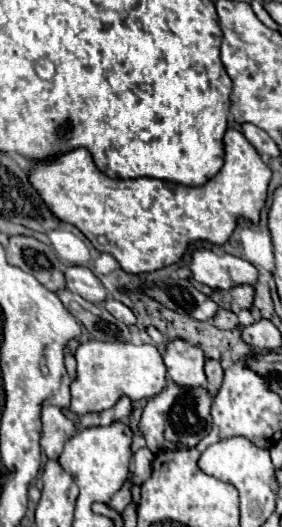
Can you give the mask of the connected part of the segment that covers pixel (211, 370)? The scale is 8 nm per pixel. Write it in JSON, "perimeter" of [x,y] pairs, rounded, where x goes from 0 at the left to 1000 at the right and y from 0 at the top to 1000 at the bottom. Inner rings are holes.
{"perimeter":[[[730,683],[723,698],[730,698],[730,713],[738,713],[738,736],[730,740],[759,751],[780,740],[780,729],[787,729],[787,717],[794,717],[787,694],[766,683]]]}

